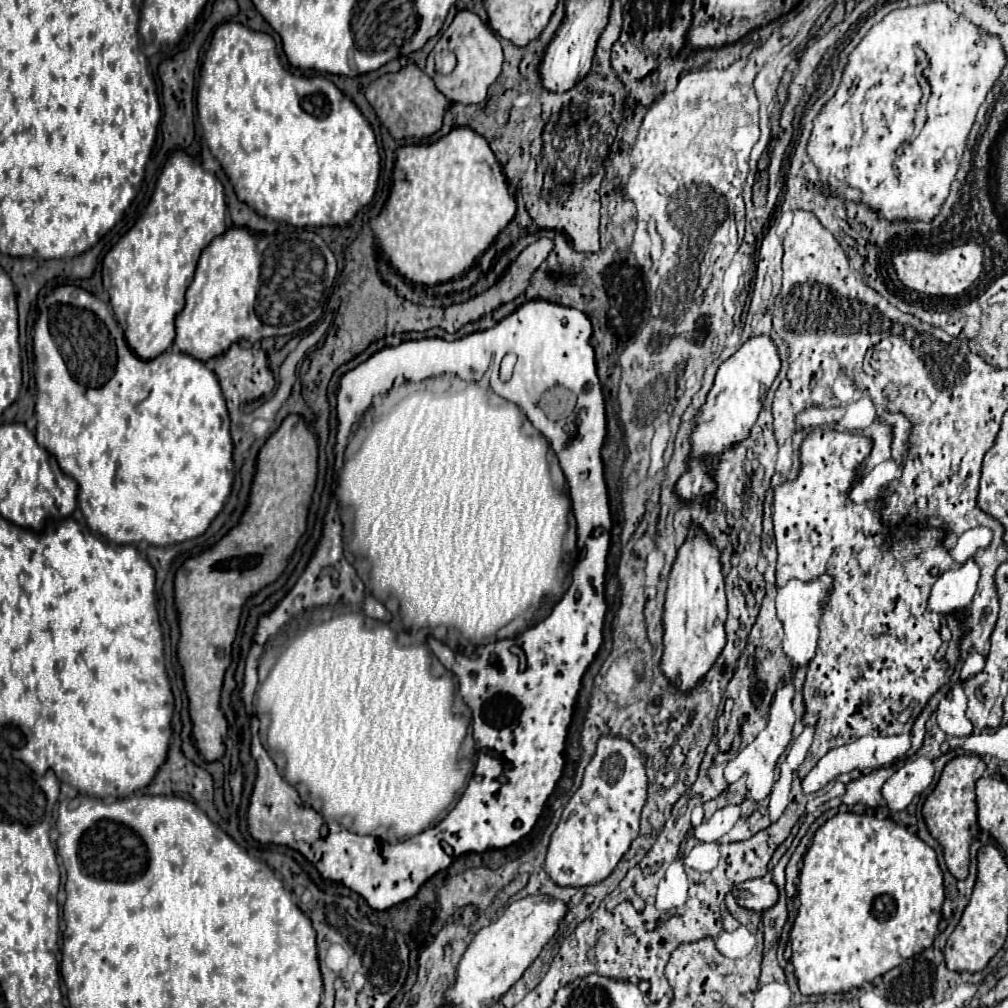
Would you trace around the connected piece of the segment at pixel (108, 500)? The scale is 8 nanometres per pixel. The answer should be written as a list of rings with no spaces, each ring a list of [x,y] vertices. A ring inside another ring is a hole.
[[[60,285],[52,289],[38,303],[38,317],[34,323],[34,379],[36,379],[36,439],[42,447],[46,447],[62,467],[66,475],[70,475],[78,483],[78,507],[94,533],[100,533],[110,543],[138,543],[148,541],[150,545],[174,545],[186,539],[194,539],[202,535],[212,519],[224,507],[230,487],[232,487],[232,437],[230,437],[230,417],[226,411],[226,401],[222,399],[222,391],[218,387],[216,375],[206,367],[206,363],[194,359],[188,353],[180,351],[164,351],[156,359],[142,361],[128,347],[124,333],[114,319],[112,309],[100,301],[94,293],[76,287],[76,285]]]

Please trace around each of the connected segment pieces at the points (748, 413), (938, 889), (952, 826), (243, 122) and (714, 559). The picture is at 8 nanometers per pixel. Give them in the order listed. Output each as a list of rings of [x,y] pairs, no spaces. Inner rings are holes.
[[[752,337],[748,339],[732,357],[728,357],[716,373],[716,381],[706,395],[704,405],[694,415],[692,435],[690,435],[690,455],[688,469],[674,485],[674,493],[684,501],[698,501],[716,493],[718,483],[714,481],[714,465],[720,455],[750,437],[750,429],[756,423],[756,417],[762,409],[762,401],[780,371],[778,349],[770,337]]]
[[[838,813],[814,833],[800,869],[798,899],[798,917],[790,931],[790,961],[794,965],[800,993],[850,991],[852,987],[862,987],[862,983],[898,967],[910,955],[930,947],[942,917],[942,871],[934,849],[892,819]]]
[[[960,755],[946,763],[934,791],[926,797],[922,807],[922,817],[928,825],[930,835],[942,845],[944,849],[944,861],[948,871],[956,879],[968,877],[968,865],[970,865],[970,843],[974,835],[980,831],[976,821],[976,793],[974,785],[984,775],[986,763],[978,755]]]
[[[226,21],[222,25],[216,27],[210,47],[206,51],[202,69],[200,69],[200,81],[198,81],[198,95],[196,95],[196,107],[198,107],[198,121],[204,129],[204,137],[208,141],[208,147],[212,151],[212,155],[222,163],[226,175],[230,177],[236,195],[240,201],[248,203],[252,209],[256,209],[260,215],[276,219],[276,221],[284,221],[296,227],[322,227],[322,225],[348,225],[354,215],[358,213],[358,209],[362,209],[362,205],[372,201],[372,195],[376,191],[378,185],[378,173],[380,173],[380,155],[378,155],[378,145],[376,145],[376,137],[374,131],[370,127],[370,123],[366,121],[366,117],[360,113],[360,109],[356,107],[356,103],[346,97],[332,81],[328,81],[322,75],[314,75],[314,77],[296,77],[292,73],[288,73],[282,65],[280,59],[276,55],[276,45],[274,39],[268,33],[258,33],[252,31],[248,27],[244,27],[242,23],[236,21]]]
[[[694,535],[680,547],[672,565],[664,603],[664,655],[660,669],[680,693],[690,693],[712,669],[726,645],[726,595],[718,549],[706,535]]]

